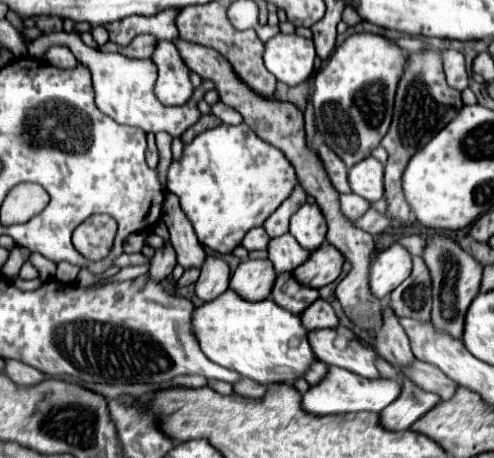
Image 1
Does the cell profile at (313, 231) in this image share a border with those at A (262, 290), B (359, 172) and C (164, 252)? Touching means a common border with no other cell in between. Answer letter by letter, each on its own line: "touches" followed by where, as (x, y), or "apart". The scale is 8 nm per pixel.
A: apart
B: apart
C: apart

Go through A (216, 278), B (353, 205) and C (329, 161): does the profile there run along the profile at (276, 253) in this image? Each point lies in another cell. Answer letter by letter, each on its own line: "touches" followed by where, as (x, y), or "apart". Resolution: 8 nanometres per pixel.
A: apart
B: apart
C: apart

